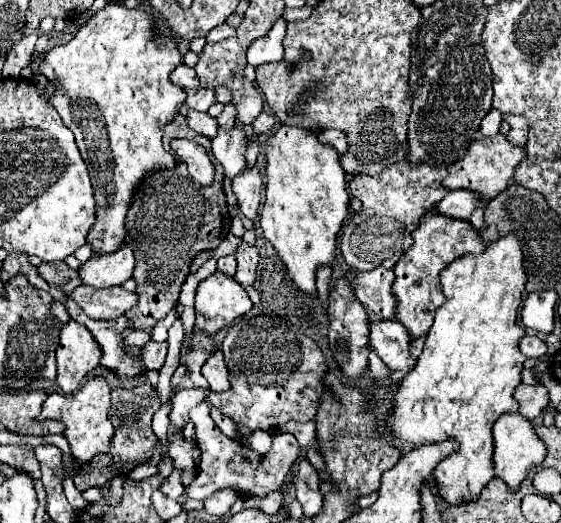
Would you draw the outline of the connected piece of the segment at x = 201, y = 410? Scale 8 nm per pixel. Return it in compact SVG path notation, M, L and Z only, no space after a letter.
M207 401L195 405L189 411L189 419L195 425L195 443L201 451L201 463L199 463L199 469L197 469L197 477L185 489L189 499L203 501L205 497L213 495L219 489L235 489L241 495L251 493L251 497L265 497L271 491L277 491L281 487L281 483L285 481L285 475L291 471L291 465L299 457L297 439L291 433L281 431L279 427L269 429L273 445L265 455L259 455L255 449L243 445L241 441L233 441L233 439L225 437L219 431L219 427L215 425L215 421L211 419Z

